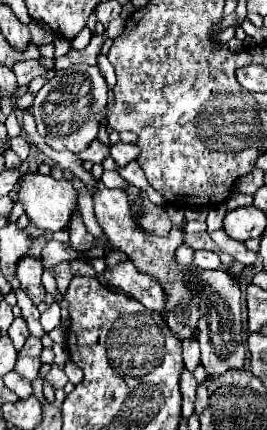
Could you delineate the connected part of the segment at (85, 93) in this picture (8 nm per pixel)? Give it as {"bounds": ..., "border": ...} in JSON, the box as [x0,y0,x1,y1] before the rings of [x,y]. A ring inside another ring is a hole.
{"bounds":[32,64,108,152],"border":[[[76,64],[66,70],[58,70],[34,98],[32,112],[36,116],[40,136],[58,152],[82,152],[98,136],[98,122],[108,102],[108,86],[96,66]]]}

